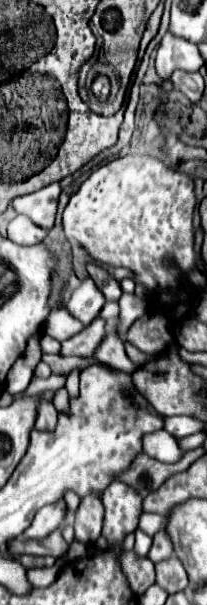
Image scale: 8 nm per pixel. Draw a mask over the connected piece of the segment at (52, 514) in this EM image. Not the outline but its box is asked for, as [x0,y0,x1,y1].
[23,502,65,540]

